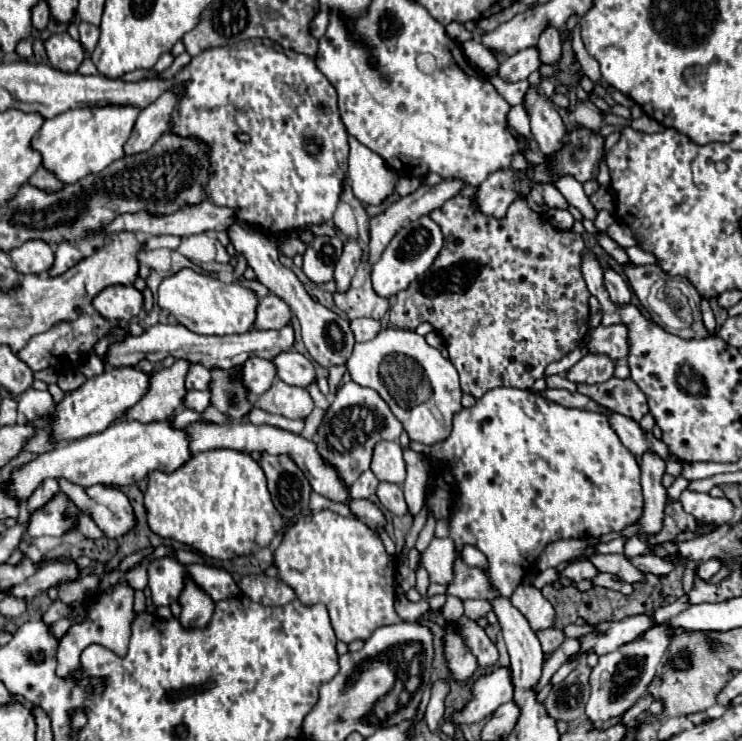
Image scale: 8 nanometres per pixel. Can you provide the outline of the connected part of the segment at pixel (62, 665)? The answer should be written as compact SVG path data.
M119 582L115 586L111 586L109 592L103 592L99 596L95 596L87 608L85 608L85 616L81 622L73 624L61 638L59 638L59 646L57 646L57 674L59 678L71 678L73 672L81 670L81 652L91 646L91 644L101 644L107 650L119 654L123 658L123 654L127 654L127 642L131 636L131 622L135 620L135 610L133 610L133 594L135 590L125 584Z

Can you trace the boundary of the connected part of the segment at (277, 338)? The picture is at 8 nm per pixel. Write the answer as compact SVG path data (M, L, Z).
M157 324L149 328L143 336L127 336L123 342L113 342L107 350L109 366L133 366L139 360L147 358L155 364L161 364L167 356L185 358L189 362L199 362L205 368L231 368L243 364L251 356L259 358L275 358L281 352L287 352L293 346L293 326L287 324L279 330L251 330L247 334L231 334L231 336L203 336L187 330L179 324Z

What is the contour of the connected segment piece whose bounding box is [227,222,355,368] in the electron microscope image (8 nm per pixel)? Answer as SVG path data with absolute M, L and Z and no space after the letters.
M233 222L229 228L227 228L227 236L231 240L231 244L235 246L237 254L243 256L247 260L247 264L255 270L255 274L259 276L261 284L265 284L269 288L269 292L273 292L275 296L279 296L283 302L287 302L287 306L291 308L291 312L299 318L301 322L301 336L303 336L303 342L305 342L305 348L309 350L311 358L329 368L333 364L345 364L351 356L351 350L353 350L353 334L351 334L351 328L349 328L349 322L341 316L337 316L335 312L331 312L329 308L325 306L319 306L309 294L307 290L303 288L303 284L297 280L297 276L285 268L281 262L279 262L279 248L277 248L277 242L267 238L265 234L259 234L259 232L253 232L253 230L247 230L245 226L241 226L239 222Z

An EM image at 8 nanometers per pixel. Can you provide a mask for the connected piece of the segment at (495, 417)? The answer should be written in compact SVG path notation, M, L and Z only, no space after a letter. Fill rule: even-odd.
M505 386L489 390L475 406L463 408L455 414L453 432L447 440L435 446L409 442L409 448L433 454L441 464L451 464L457 482L453 488L457 502L451 512L451 538L457 550L461 550L463 544L473 544L489 560L489 572L483 572L465 566L461 558L457 558L455 580L449 584L447 594L461 600L489 600L495 596L509 598L529 570L535 568L539 554L549 542L621 532L625 526L635 524L643 512L639 464L621 444L609 426L607 416L559 406L531 390Z

